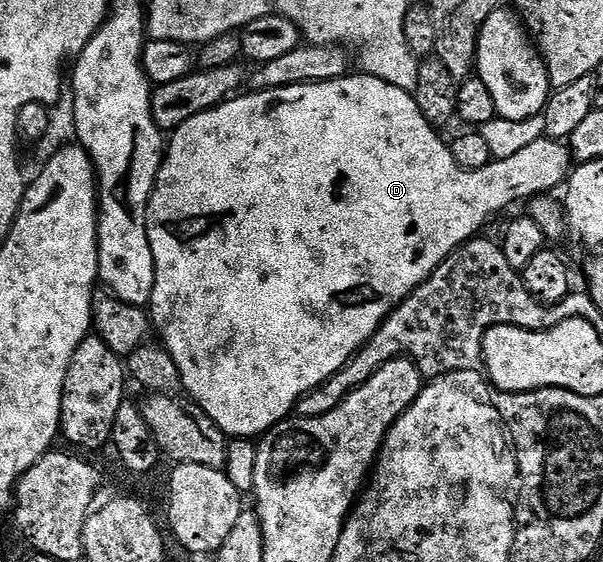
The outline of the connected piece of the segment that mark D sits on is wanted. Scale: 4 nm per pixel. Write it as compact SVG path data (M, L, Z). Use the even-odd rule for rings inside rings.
M347 74L340 77L339 80L329 80L328 82L320 82L319 84L297 84L296 86L273 88L272 90L264 90L263 92L247 91L245 94L239 94L225 100L223 104L217 104L212 110L204 110L200 114L196 114L196 118L188 118L188 122L184 122L184 126L174 129L168 143L165 145L162 165L154 183L152 198L148 202L148 214L146 215L148 242L152 242L152 258L156 262L156 286L152 286L152 298L148 305L148 315L153 327L156 329L157 335L158 332L162 335L161 343L170 351L172 358L176 362L176 366L180 370L182 388L184 392L187 392L185 395L193 403L197 404L200 410L204 410L204 414L208 414L208 418L212 418L212 422L216 422L218 429L227 438L258 438L269 432L271 428L275 428L281 420L287 419L297 409L298 403L301 402L303 396L307 396L313 388L319 388L328 378L335 376L368 343L372 338L372 334L376 334L378 327L389 318L391 310L396 306L400 306L400 302L404 302L404 298L408 298L408 294L412 294L418 289L434 273L436 266L443 264L461 244L466 244L469 240L475 239L481 233L478 231L497 212L502 212L505 208L512 207L517 200L529 202L536 196L553 193L555 191L553 188L561 189L572 171L572 157L569 147L563 141L549 138L531 142L528 146L524 146L524 150L512 154L512 158L504 158L503 160L493 159L490 161L490 164L484 166L482 169L472 170L462 168L456 158L453 157L450 144L438 137L441 136L439 129L430 124L428 118L424 118L424 114L420 114L420 106L414 100L411 93L400 90L400 86L392 86L375 76L367 76L365 74L354 75Z

